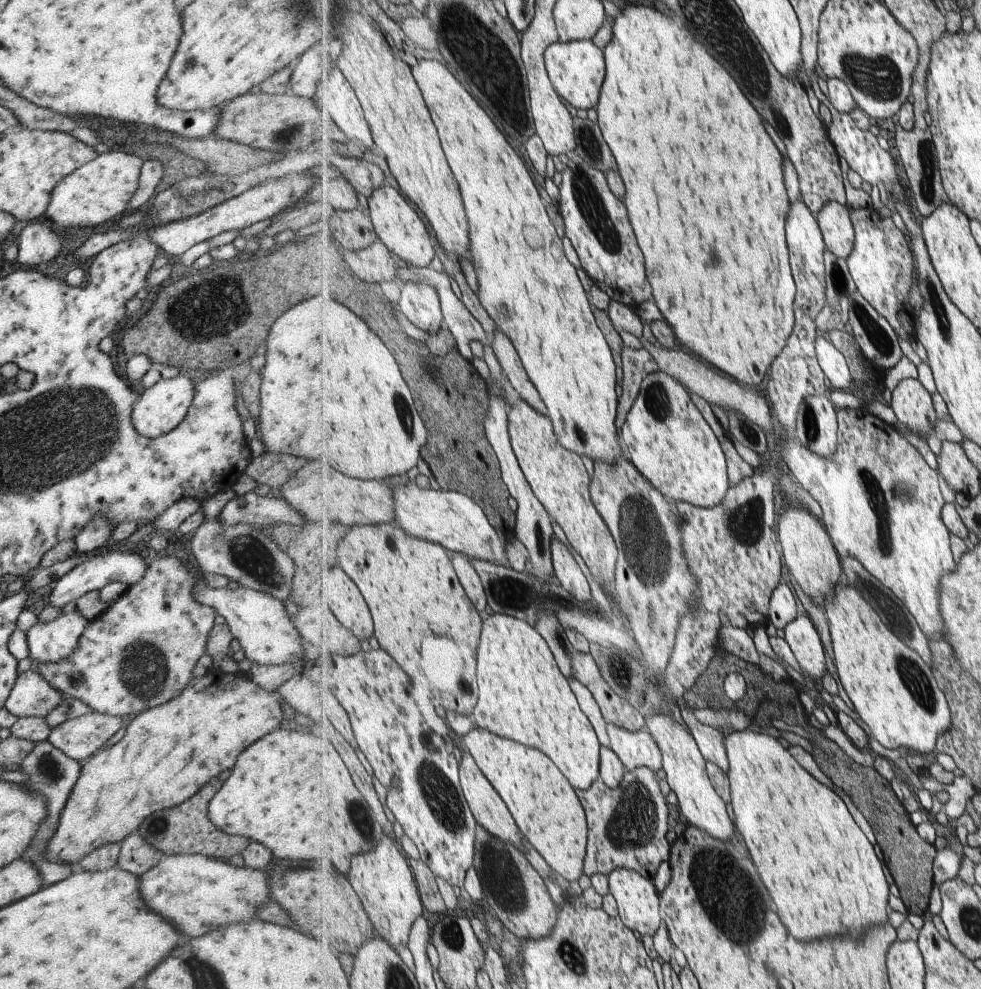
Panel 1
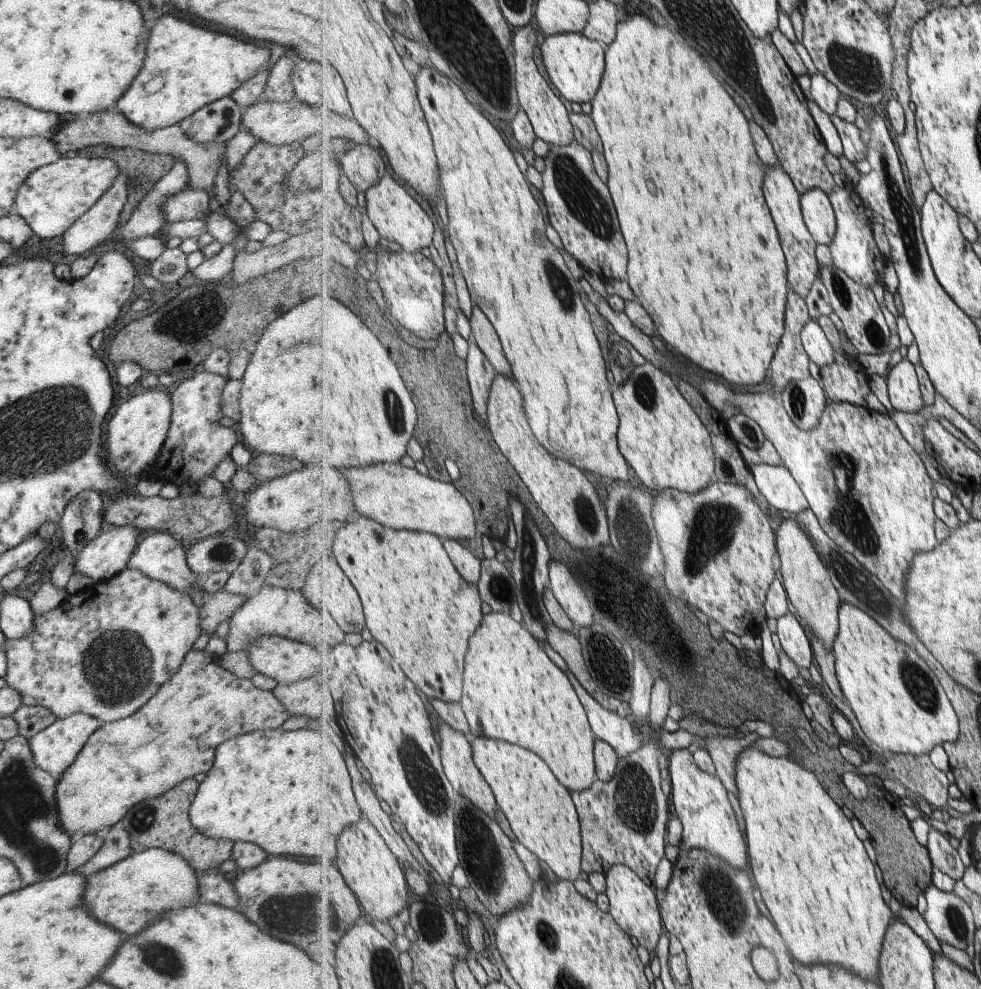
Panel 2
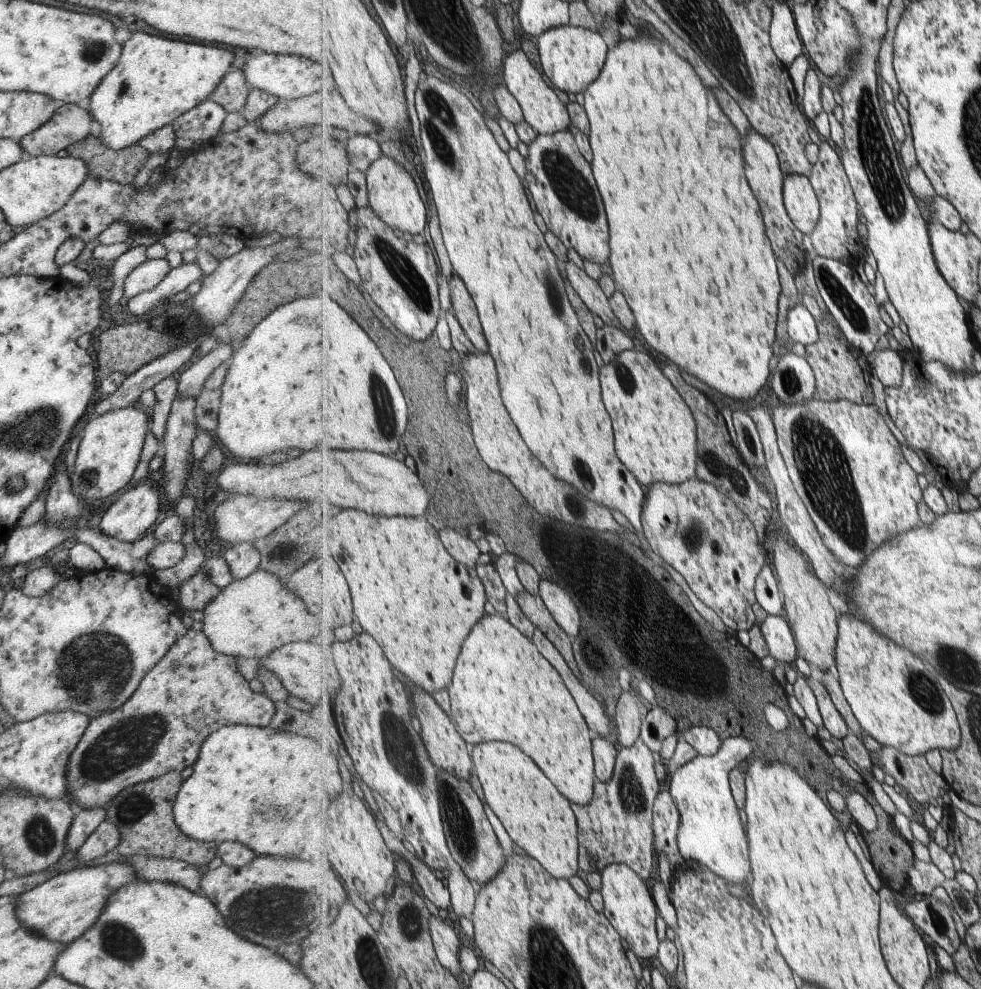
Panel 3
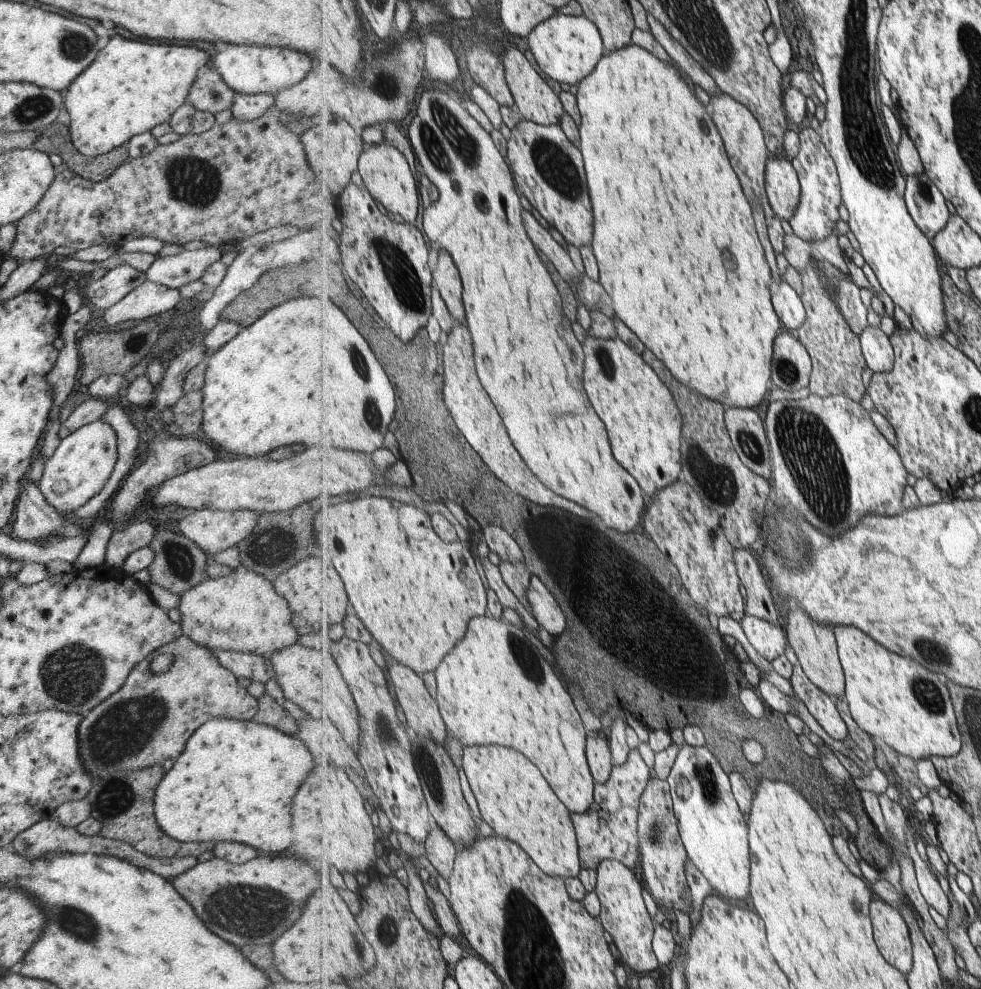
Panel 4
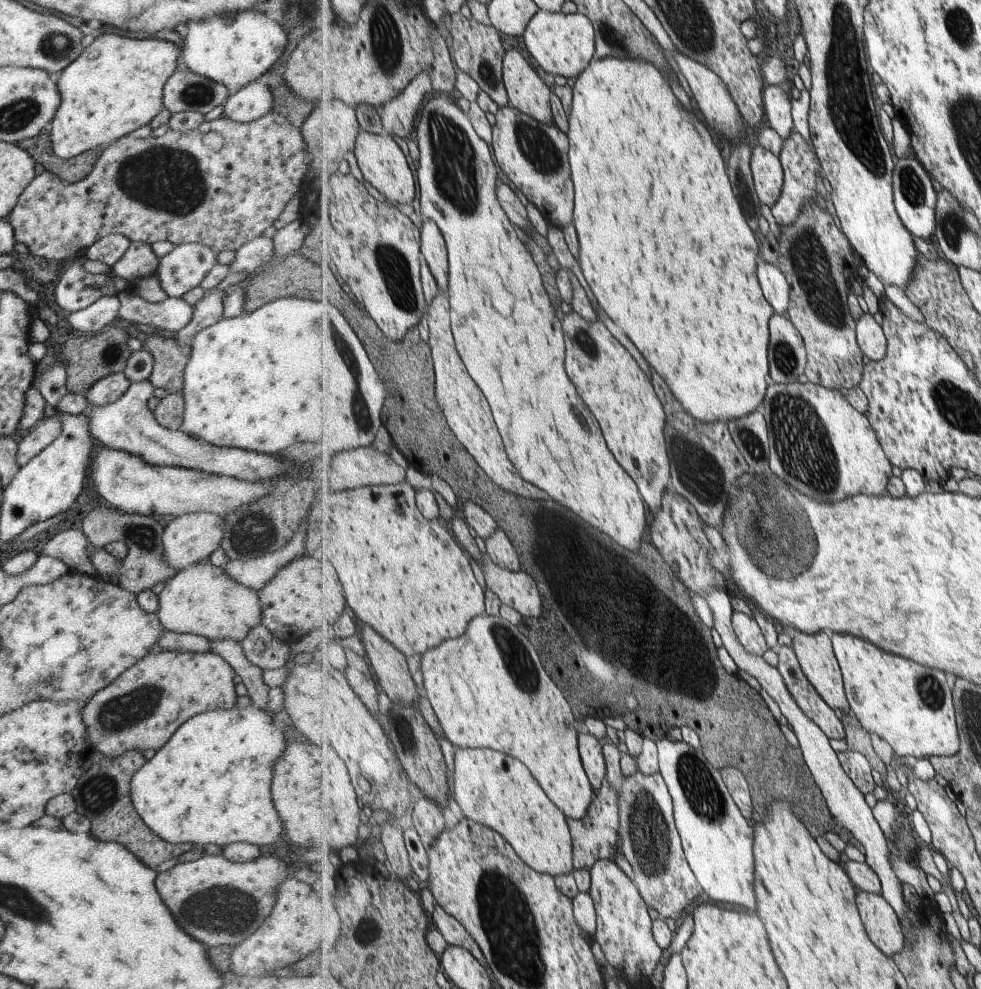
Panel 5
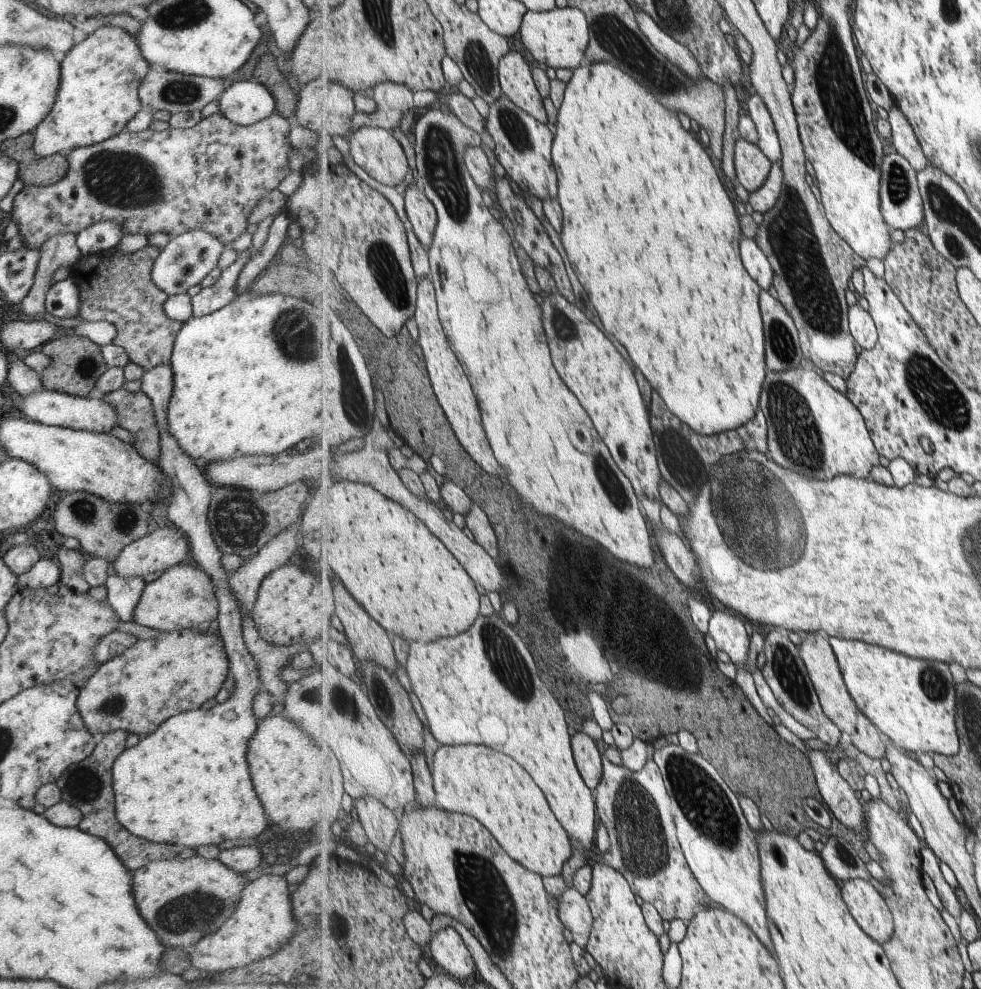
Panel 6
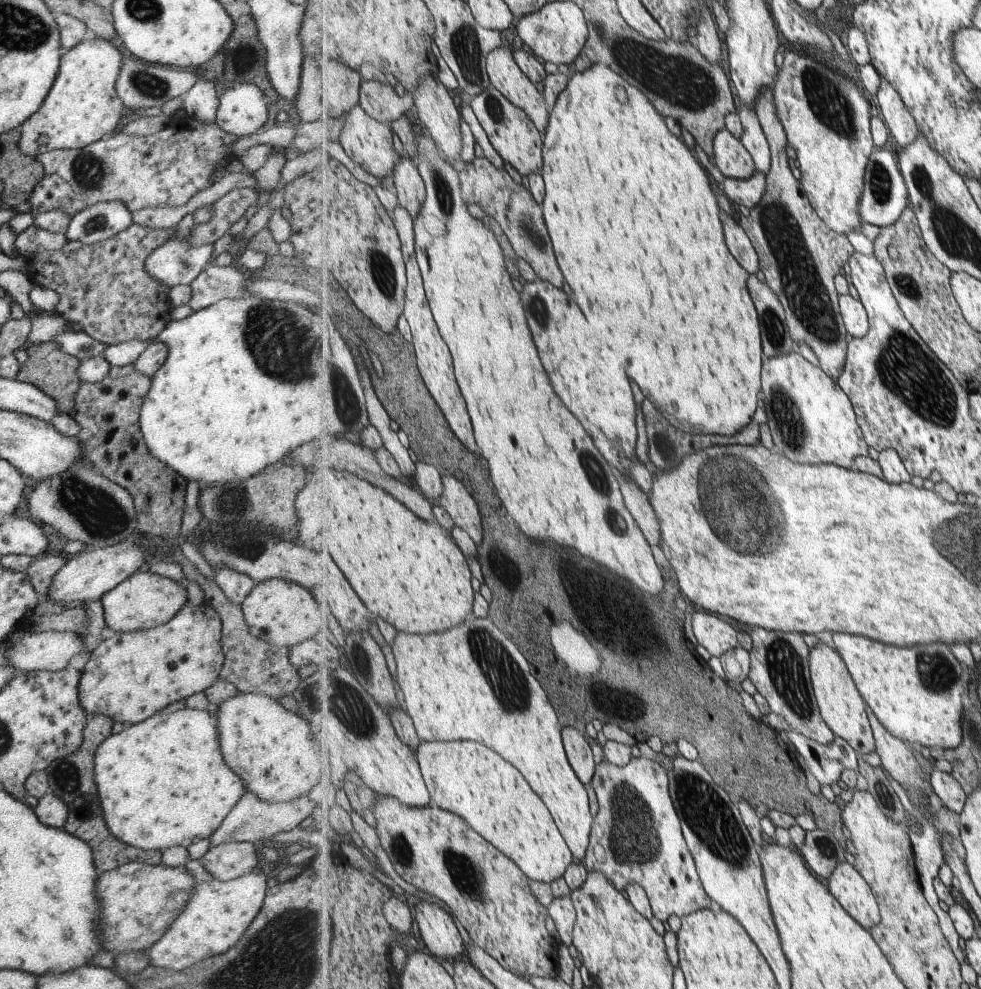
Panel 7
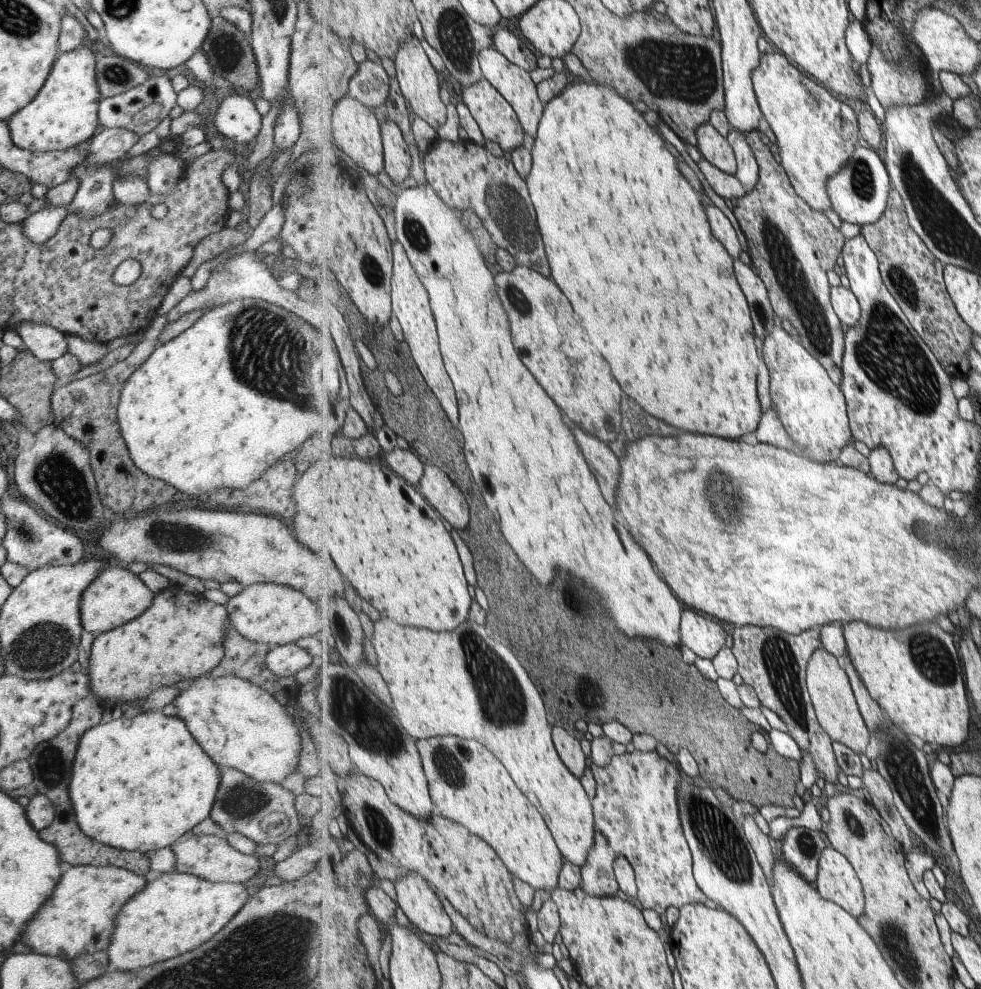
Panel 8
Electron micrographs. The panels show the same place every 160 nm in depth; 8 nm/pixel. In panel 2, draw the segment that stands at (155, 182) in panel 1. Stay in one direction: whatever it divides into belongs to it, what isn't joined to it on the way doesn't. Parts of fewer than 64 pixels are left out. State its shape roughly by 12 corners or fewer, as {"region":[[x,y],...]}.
{"region":[[129,178],[116,180],[63,234],[63,252],[83,256],[116,228]]}

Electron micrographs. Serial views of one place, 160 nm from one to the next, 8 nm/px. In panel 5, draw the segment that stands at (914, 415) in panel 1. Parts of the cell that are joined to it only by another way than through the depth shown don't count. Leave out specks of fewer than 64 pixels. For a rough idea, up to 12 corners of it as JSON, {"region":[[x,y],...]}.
{"region":[[866,313],[857,322],[861,351],[880,362],[888,342],[882,324]]}

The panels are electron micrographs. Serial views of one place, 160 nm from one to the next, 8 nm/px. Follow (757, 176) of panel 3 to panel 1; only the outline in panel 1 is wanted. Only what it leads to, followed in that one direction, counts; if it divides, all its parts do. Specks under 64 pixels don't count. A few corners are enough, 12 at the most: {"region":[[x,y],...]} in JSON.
{"region":[[791,201],[786,233],[796,306],[827,304],[828,248],[818,218]]}

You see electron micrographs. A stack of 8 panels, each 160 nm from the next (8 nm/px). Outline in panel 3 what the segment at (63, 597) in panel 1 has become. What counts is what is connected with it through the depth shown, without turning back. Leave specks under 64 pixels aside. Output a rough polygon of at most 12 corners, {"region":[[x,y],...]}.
{"region":[[145,478],[104,510],[99,532],[137,540],[159,514]]}

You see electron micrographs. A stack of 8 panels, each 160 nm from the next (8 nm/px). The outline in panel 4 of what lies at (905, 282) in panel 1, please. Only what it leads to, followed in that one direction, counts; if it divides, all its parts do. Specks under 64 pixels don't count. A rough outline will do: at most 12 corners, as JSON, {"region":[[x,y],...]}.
{"region":[[800,131],[792,160],[802,199],[789,221],[804,241],[841,220],[837,166],[821,136]]}

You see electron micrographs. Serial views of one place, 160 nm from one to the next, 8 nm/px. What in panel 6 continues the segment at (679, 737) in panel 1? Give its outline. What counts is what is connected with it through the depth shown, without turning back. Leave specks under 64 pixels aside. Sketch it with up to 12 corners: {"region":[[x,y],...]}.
{"region":[[654,749],[683,856],[776,956],[759,833],[715,765]]}

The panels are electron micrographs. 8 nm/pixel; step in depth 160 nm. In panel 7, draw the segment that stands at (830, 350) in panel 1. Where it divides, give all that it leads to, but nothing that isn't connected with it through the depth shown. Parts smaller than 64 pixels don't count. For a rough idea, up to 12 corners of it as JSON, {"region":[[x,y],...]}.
{"region":[[735,217],[723,218],[727,246],[750,274],[760,270],[755,243]]}

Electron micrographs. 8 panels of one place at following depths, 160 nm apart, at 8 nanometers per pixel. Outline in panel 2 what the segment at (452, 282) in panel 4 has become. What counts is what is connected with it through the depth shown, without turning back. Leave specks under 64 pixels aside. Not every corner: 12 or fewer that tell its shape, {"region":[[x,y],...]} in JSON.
{"region":[[481,308],[469,318],[476,341],[498,374],[512,378],[501,338]]}

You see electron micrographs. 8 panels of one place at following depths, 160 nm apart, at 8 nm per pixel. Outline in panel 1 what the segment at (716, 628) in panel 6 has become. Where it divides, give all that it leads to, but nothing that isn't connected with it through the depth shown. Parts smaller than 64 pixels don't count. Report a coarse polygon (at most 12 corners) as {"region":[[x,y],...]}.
{"region":[[807,614],[784,629],[800,668],[820,682],[826,646]]}

